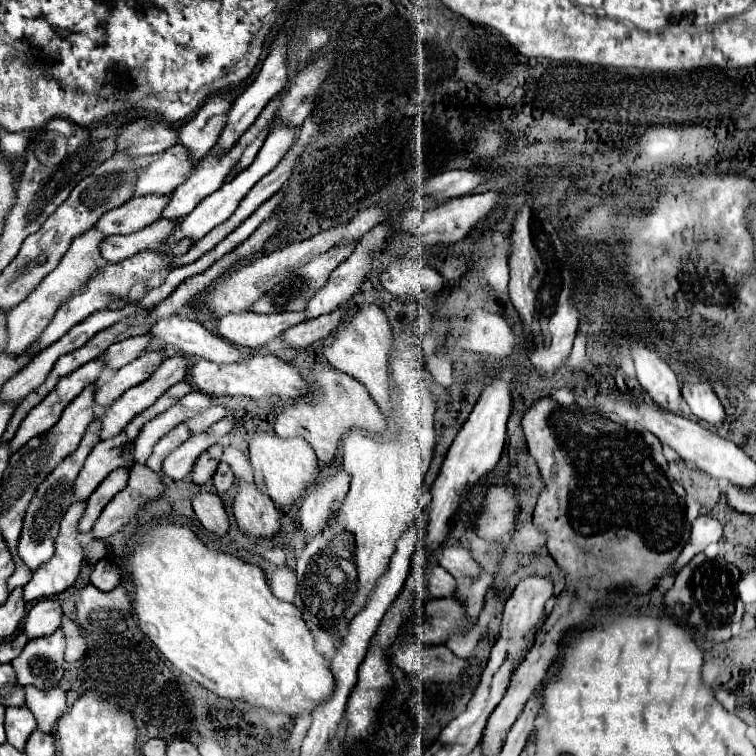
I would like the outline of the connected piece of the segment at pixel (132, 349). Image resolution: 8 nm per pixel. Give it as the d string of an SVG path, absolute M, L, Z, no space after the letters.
M136 335L136 337L128 337L120 343L114 343L112 347L108 347L108 351L102 355L102 359L106 361L106 365L110 369L118 369L128 365L130 361L138 359L152 343L152 335Z

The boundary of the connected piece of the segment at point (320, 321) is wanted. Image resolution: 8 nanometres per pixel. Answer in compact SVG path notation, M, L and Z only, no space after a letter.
M338 307L336 311L328 313L328 315L320 315L316 319L308 319L288 331L284 331L282 339L288 341L292 347L308 347L316 341L326 339L328 335L332 335L332 331L336 331L338 323L346 317L346 309Z

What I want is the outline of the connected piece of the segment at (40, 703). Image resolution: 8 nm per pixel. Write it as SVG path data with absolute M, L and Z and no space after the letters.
M36 687L26 689L26 707L34 713L38 721L38 729L52 733L56 729L56 721L66 711L66 693L58 687L50 691L38 691Z

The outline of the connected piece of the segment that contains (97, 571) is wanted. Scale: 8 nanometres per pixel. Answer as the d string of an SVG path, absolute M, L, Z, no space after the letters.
M100 559L92 571L92 585L100 591L112 591L120 583L120 569L108 559Z

